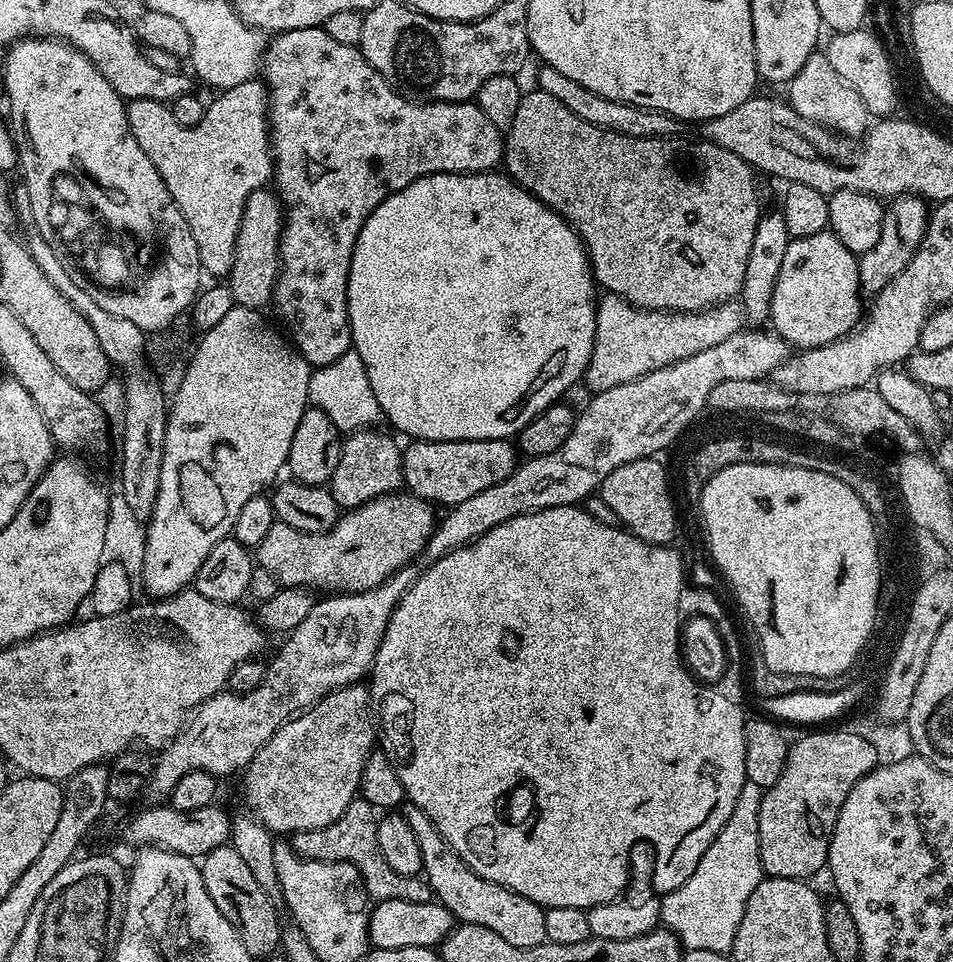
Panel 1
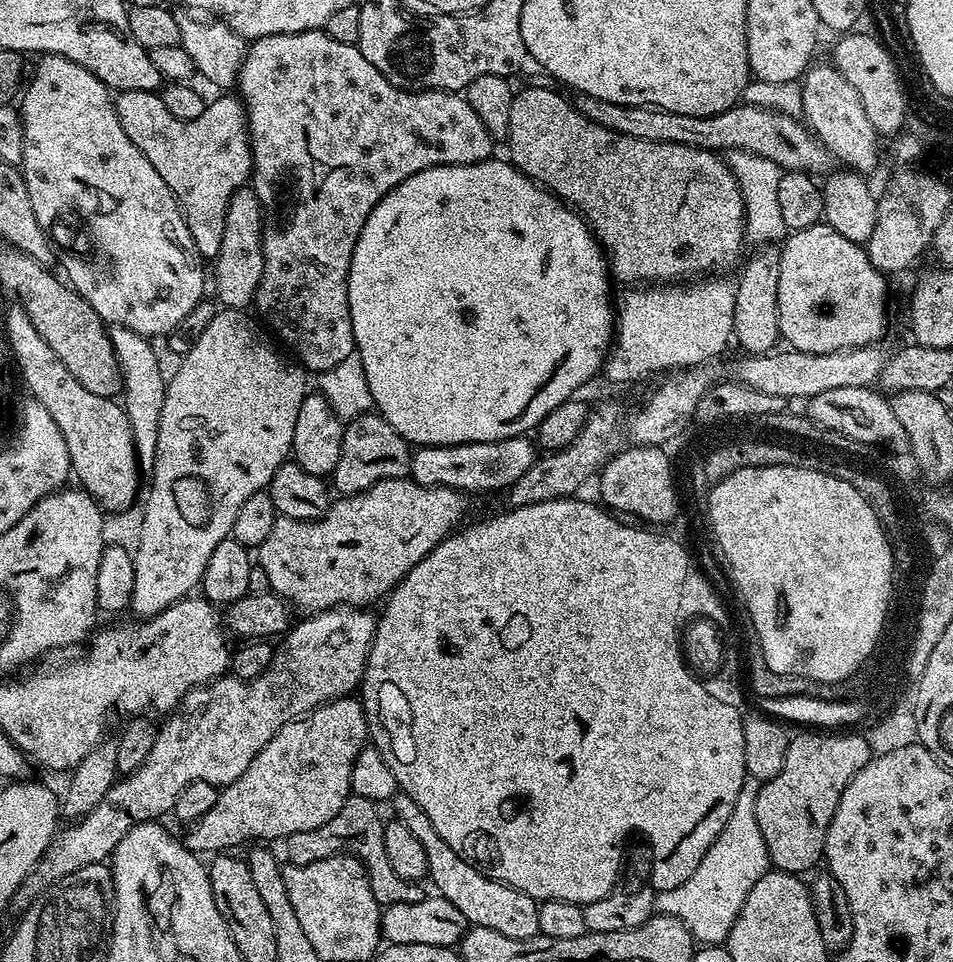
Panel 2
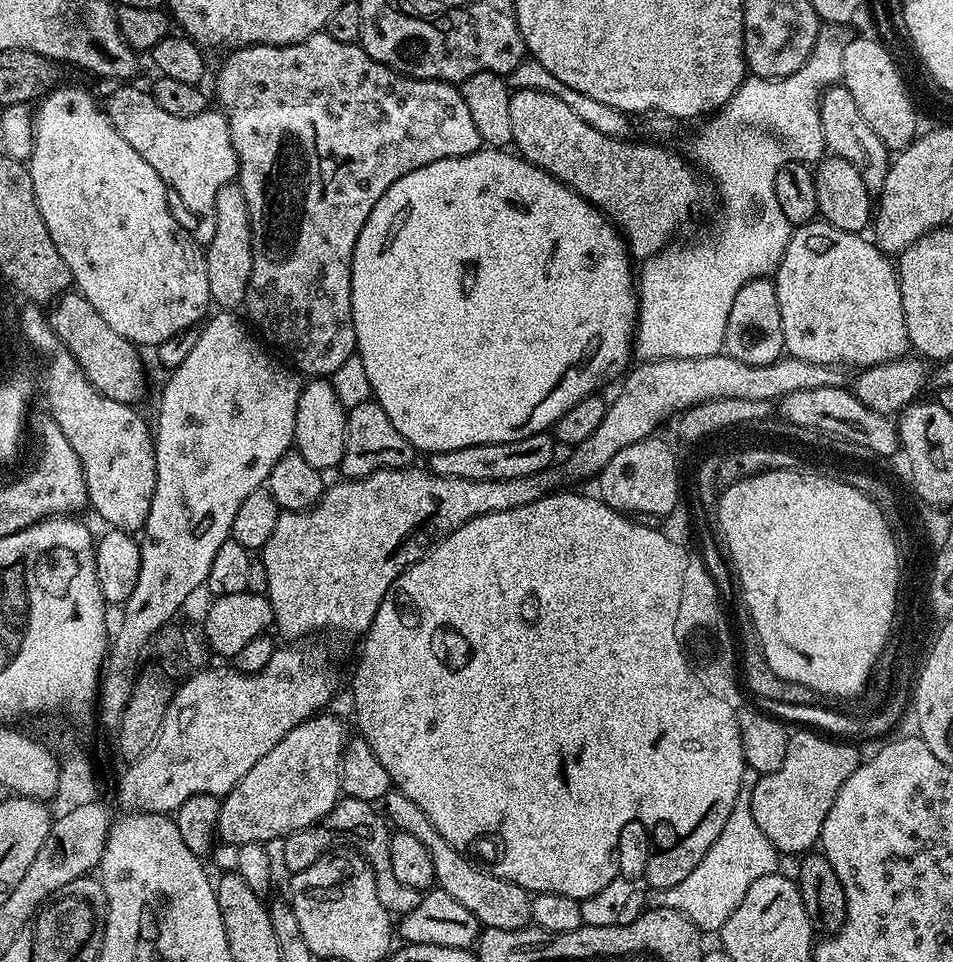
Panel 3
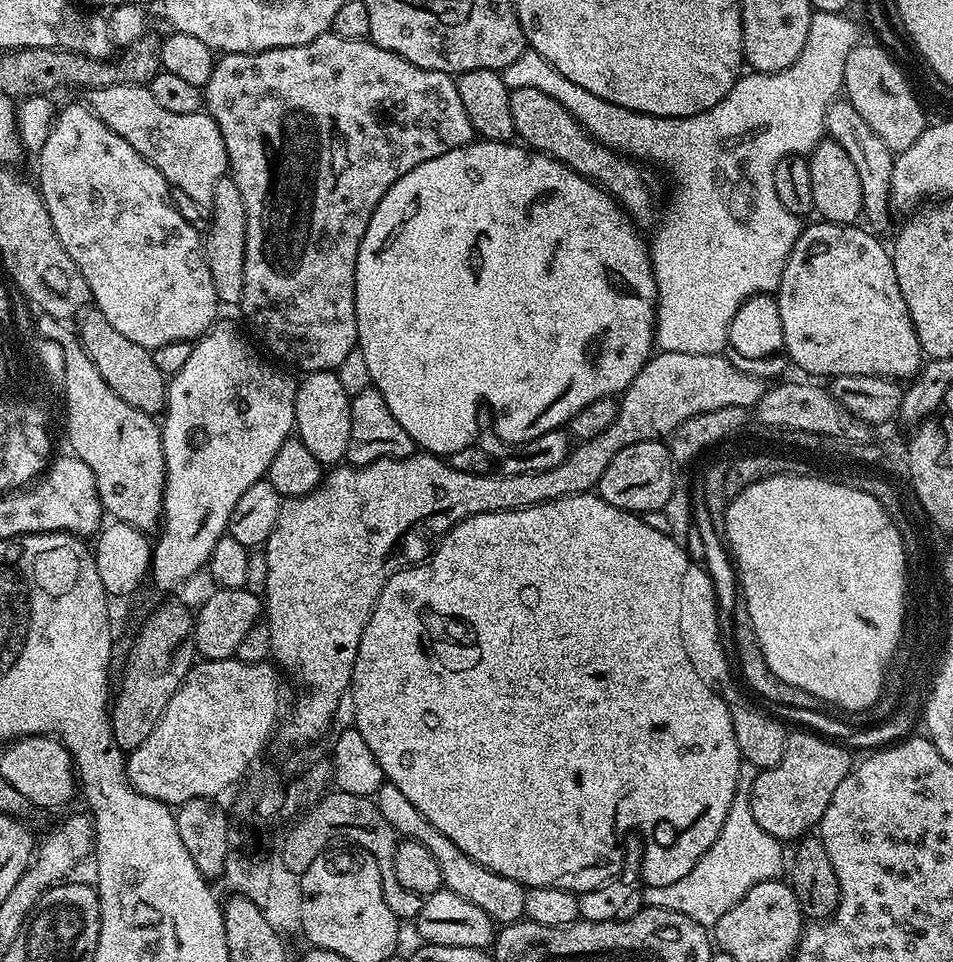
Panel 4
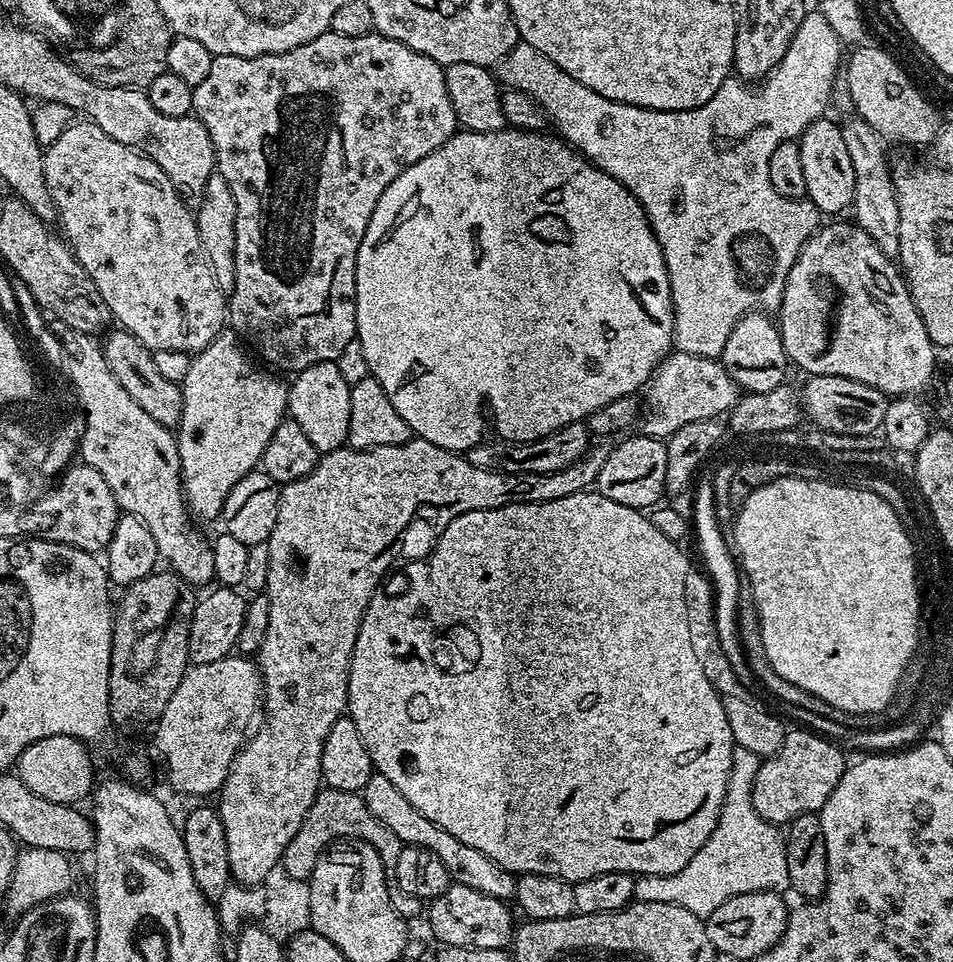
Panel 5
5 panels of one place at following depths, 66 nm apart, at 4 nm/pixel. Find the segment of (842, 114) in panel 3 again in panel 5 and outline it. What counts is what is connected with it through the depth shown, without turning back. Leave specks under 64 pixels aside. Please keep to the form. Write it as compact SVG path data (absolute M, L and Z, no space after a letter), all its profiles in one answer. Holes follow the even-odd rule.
M851 118L840 124L840 133L850 149L850 162L854 165L854 198L851 211L856 212L854 222L886 254L889 260L896 262L900 258L900 243L898 242L898 198L896 187L892 181L890 158L884 154L885 141L864 120Z

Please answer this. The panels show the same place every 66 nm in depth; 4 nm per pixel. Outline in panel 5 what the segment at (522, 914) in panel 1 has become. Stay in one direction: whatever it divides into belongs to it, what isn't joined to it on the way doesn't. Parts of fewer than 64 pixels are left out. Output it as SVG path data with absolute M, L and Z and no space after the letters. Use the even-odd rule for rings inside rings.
M373 771L370 782L366 782L362 795L370 814L374 814L374 818L378 818L378 822L384 823L389 830L394 830L394 834L398 834L401 845L417 844L438 854L438 858L442 858L442 866L446 866L446 870L452 875L455 883L470 886L470 890L490 894L490 898L498 898L505 902L511 901L515 897L516 876L513 873L498 866L498 862L494 862L494 858L486 858L486 854L474 850L474 846L466 846L466 842L458 842L458 838L454 838L454 834L446 834L446 830L442 830L442 826L430 822L430 818L418 814L418 810L414 810L414 806L410 806L410 802L406 802L402 790L398 790L398 786L394 786L394 782L390 782L390 778L386 778L381 772Z

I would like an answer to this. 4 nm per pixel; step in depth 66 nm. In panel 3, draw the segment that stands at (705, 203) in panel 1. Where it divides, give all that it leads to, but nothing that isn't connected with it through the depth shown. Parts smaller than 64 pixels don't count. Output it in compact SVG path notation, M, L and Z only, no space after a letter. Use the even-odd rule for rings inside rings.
M518 88L512 92L510 130L515 151L600 209L616 225L629 253L637 261L649 260L667 248L680 224L686 223L688 215L704 200L705 177L683 155L680 157L678 153L663 148L660 142L635 144L632 138L602 134L602 130L594 130L590 122L582 122L570 104L541 88Z

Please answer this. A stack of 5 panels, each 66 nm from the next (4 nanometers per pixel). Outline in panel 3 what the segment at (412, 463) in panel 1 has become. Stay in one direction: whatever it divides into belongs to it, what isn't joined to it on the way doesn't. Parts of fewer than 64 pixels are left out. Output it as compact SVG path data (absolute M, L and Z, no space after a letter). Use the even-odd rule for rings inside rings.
M539 432L530 438L505 444L479 444L466 446L462 450L433 452L427 457L426 467L429 472L450 478L463 480L505 480L522 478L535 472L542 472L553 467L552 459L556 456L558 445L548 432Z

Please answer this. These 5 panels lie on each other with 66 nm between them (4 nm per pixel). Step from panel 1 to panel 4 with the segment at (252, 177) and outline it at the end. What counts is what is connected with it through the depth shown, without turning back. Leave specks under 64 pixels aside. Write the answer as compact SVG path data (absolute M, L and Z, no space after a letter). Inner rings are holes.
M107 84L105 88L87 89L87 107L92 113L114 134L126 138L146 162L150 162L159 172L168 179L169 185L177 193L181 192L188 200L196 204L211 205L214 198L214 186L228 172L228 155L226 154L226 142L222 142L222 130L218 130L218 122L209 116L207 111L201 110L194 114L174 114L166 110L154 99L154 94L142 84Z

